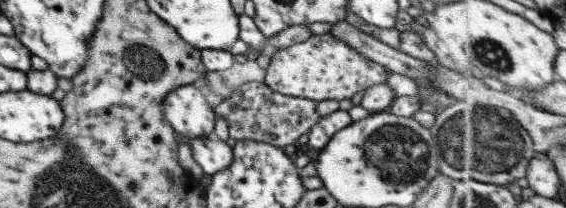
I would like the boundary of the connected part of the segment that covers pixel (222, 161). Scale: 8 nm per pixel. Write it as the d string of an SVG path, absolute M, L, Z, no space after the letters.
M190 139L189 144L193 158L202 167L204 174L215 176L232 165L233 147L220 139Z

